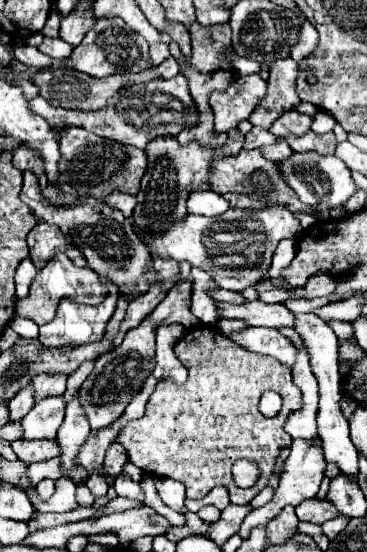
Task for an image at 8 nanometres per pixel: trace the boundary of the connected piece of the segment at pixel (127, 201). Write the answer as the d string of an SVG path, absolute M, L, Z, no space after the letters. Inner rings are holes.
M122 192L110 194L110 196L106 198L106 202L108 202L112 208L120 210L125 218L132 216L134 204L136 204L134 196L128 196L128 194L122 194Z

